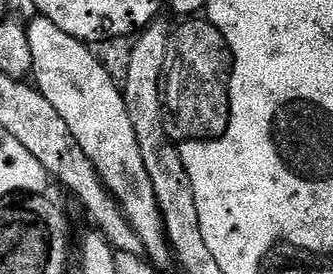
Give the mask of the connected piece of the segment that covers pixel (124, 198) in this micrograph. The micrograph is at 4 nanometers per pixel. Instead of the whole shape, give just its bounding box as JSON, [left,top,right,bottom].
[26,16,170,258]

